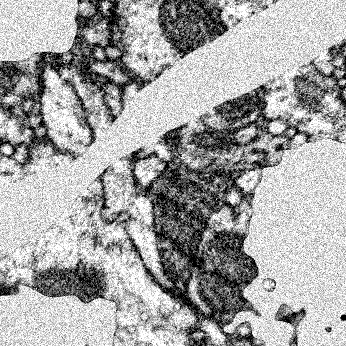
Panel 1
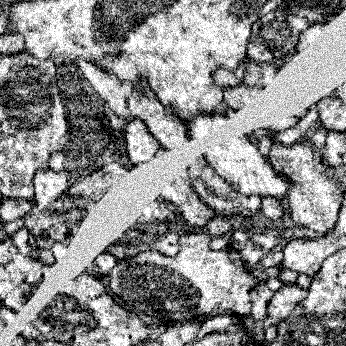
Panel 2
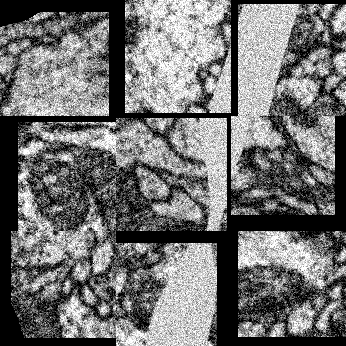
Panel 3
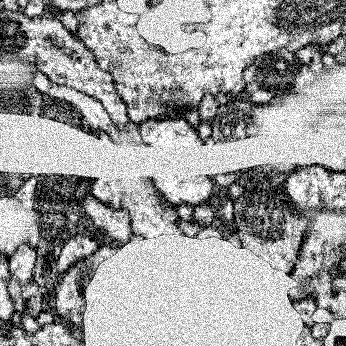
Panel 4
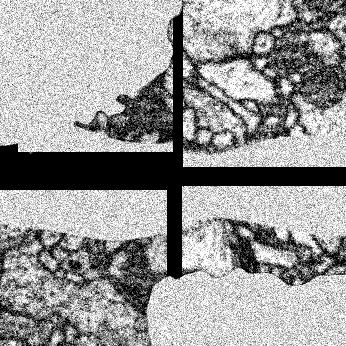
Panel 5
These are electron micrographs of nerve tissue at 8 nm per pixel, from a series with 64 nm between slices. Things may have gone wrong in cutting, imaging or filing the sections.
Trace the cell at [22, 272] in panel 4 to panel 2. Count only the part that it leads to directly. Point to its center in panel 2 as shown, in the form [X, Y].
[48, 184]

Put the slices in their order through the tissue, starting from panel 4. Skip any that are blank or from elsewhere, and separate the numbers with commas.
4, 5, 3, 1, 2

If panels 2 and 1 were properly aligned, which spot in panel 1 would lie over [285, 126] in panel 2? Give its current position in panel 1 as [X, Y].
[5, 119]

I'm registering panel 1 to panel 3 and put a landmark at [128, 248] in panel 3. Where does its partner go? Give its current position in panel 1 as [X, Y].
[204, 151]

